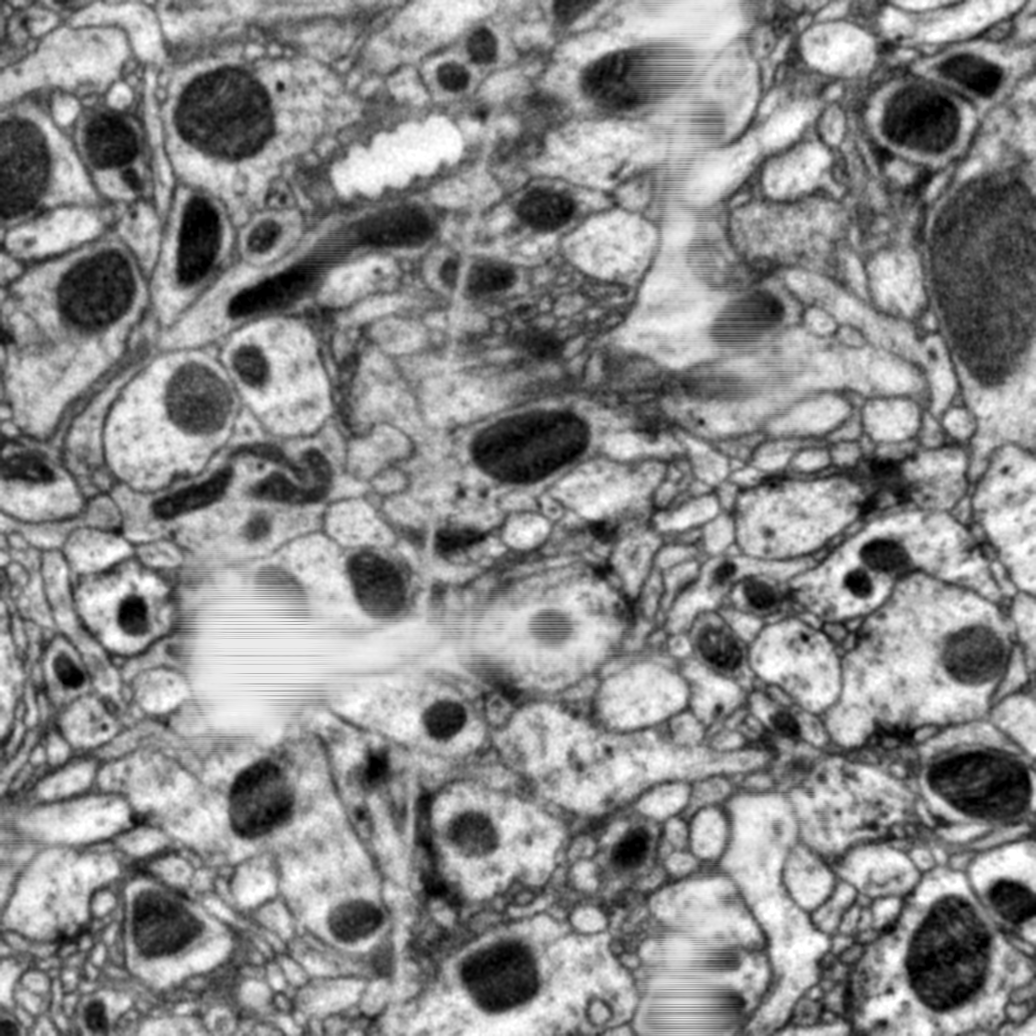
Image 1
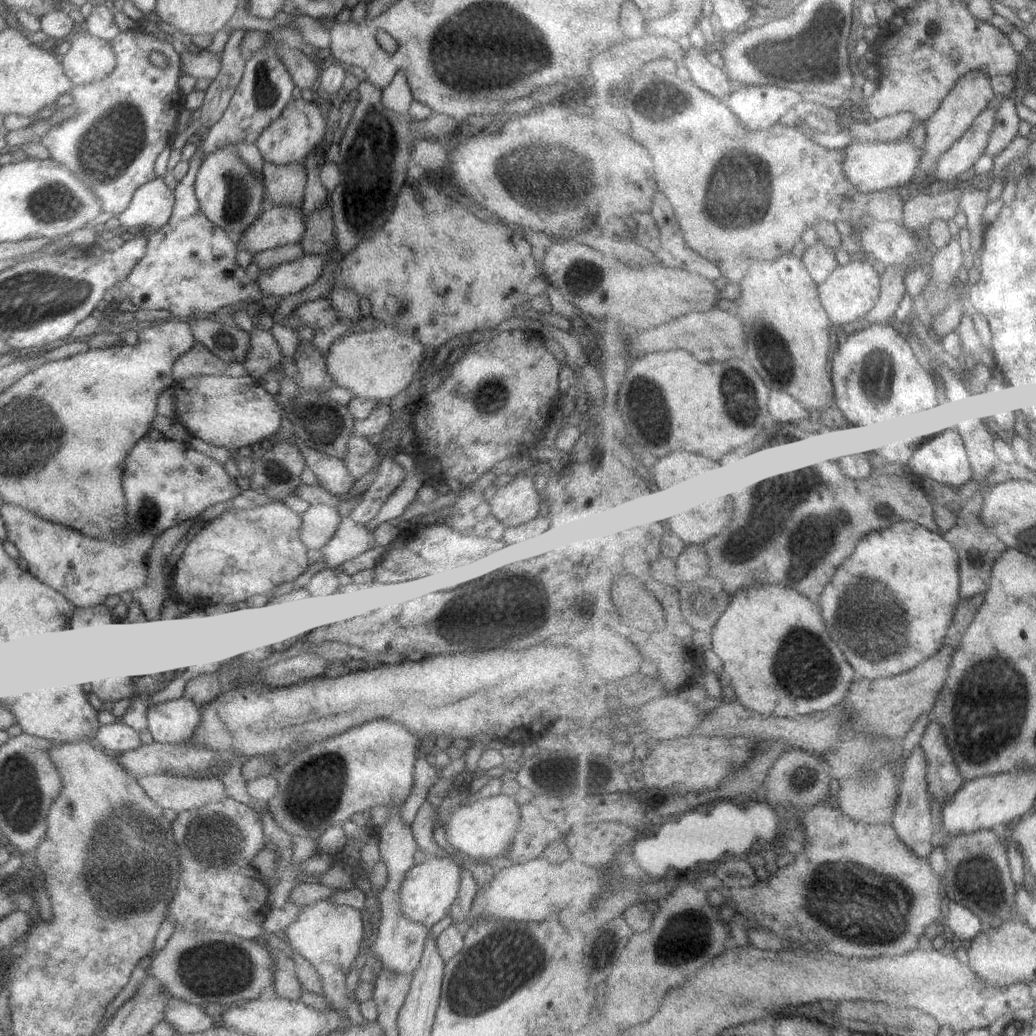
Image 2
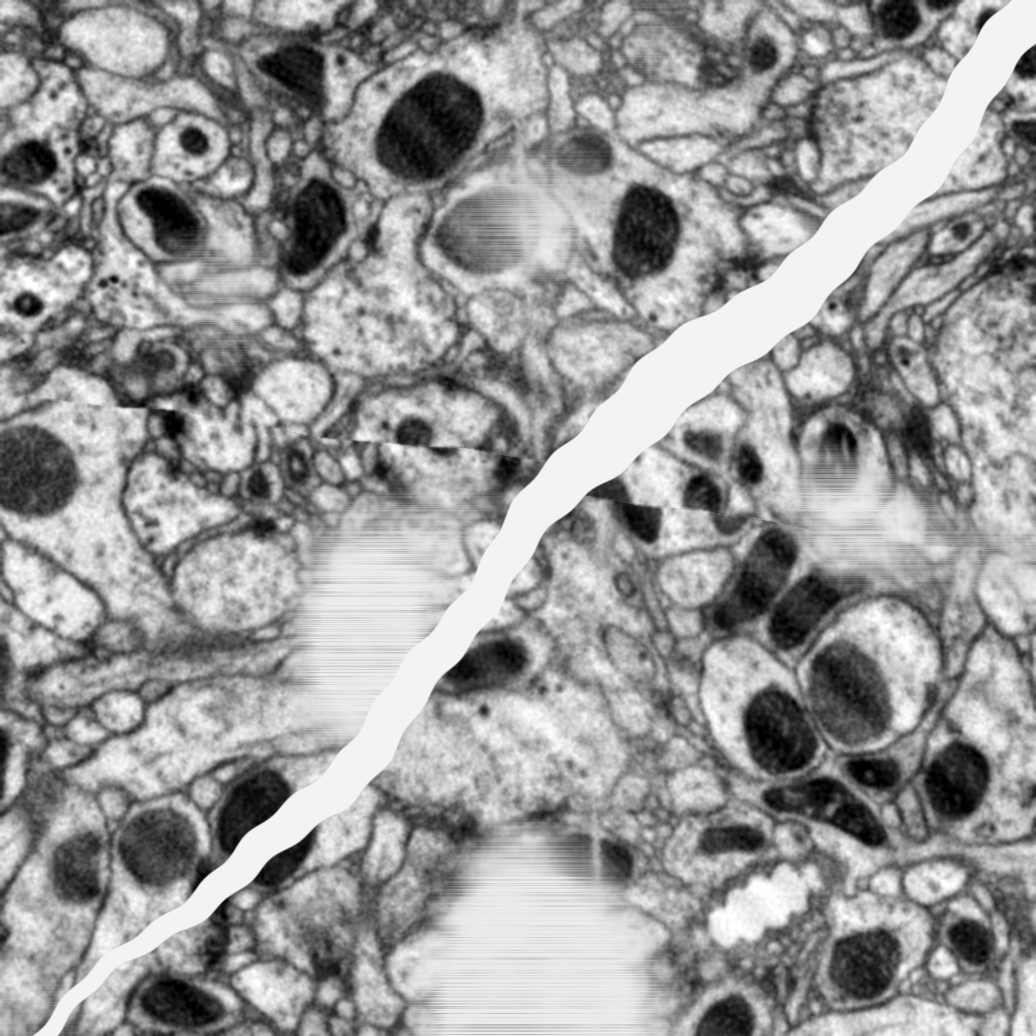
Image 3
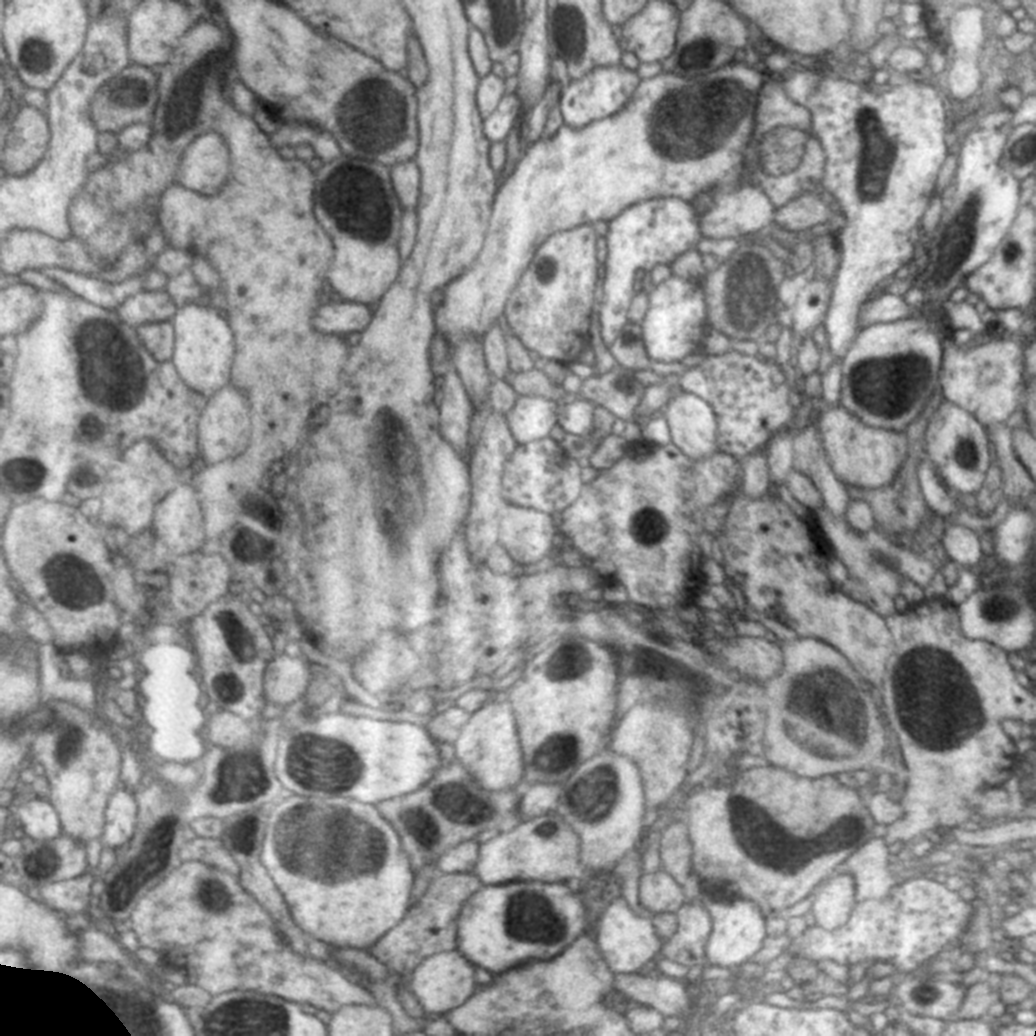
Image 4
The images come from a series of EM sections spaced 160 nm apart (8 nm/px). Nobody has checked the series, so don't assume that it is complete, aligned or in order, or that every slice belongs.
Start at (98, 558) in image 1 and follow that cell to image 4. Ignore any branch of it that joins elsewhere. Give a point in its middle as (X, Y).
(443, 982)

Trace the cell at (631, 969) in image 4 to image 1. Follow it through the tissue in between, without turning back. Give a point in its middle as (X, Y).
(159, 690)

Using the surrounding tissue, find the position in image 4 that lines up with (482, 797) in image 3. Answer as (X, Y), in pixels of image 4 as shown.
(334, 434)

